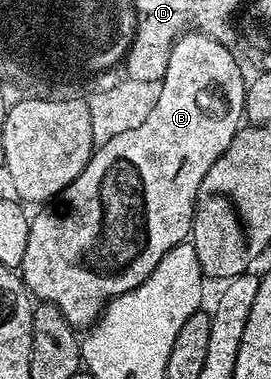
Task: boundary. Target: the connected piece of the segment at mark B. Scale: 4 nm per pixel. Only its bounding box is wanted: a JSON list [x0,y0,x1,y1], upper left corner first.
[20,31,247,327]

